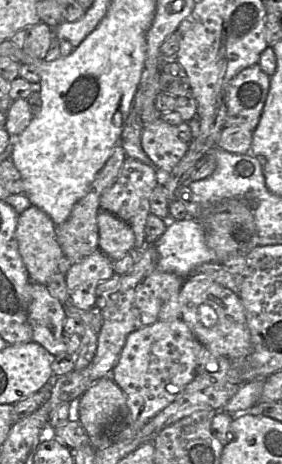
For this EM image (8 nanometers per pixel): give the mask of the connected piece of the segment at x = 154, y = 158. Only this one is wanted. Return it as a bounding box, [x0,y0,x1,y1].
[141,118,189,177]

